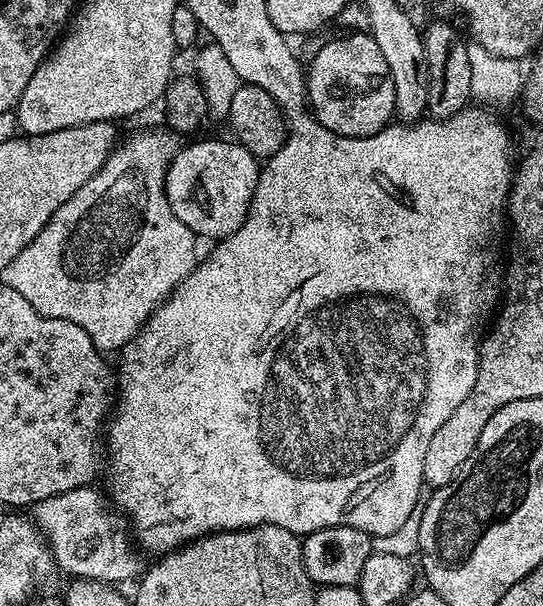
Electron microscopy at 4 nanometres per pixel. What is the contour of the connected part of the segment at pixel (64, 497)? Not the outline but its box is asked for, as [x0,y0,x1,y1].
[31,485,143,585]

